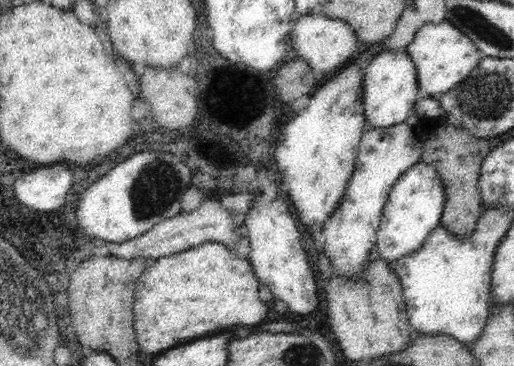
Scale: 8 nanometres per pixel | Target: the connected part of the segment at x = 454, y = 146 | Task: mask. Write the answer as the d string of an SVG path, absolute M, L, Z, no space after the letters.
M443 116L424 140L424 153L422 153L421 161L435 167L444 185L445 202L441 224L458 238L470 236L472 230L477 228L478 219L483 212L478 175L482 161L493 147L491 139L476 138L465 128L450 124Z

